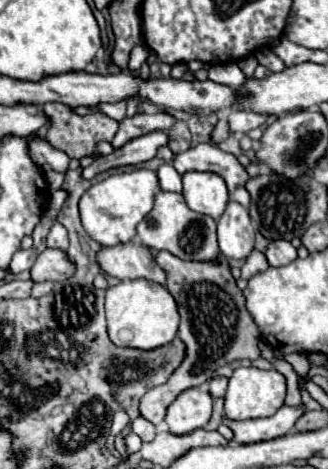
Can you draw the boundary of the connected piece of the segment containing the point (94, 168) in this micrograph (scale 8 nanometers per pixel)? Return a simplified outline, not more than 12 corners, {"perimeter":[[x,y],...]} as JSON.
{"perimeter":[[163,131],[131,139],[81,171],[93,179],[113,167],[145,163],[167,145]]}

